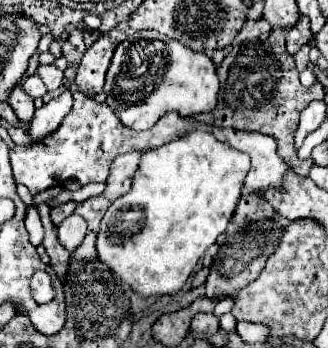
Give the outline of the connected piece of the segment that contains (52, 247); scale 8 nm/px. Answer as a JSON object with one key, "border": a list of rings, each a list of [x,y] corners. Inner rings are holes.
{"border":[[[39,204],[39,214],[41,214],[41,222],[43,222],[43,228],[45,228],[45,238],[43,238],[43,246],[51,258],[51,268],[57,272],[59,280],[63,282],[65,276],[67,276],[67,262],[71,260],[71,254],[61,246],[61,242],[57,240],[57,230],[49,218],[49,204]]]}

